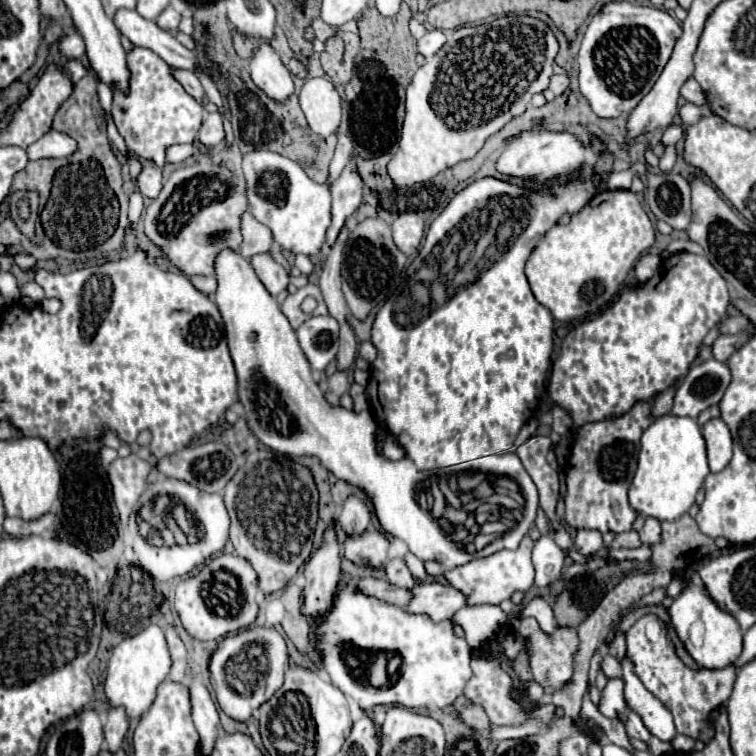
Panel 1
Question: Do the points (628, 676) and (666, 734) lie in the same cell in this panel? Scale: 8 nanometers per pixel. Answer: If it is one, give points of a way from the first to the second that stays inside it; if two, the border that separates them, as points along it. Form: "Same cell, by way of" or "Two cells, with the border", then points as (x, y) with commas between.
Same cell, by way of (661, 719)

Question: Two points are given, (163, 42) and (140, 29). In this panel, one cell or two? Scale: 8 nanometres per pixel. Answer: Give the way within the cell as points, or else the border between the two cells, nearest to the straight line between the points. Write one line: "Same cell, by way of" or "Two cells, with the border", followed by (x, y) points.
Same cell, by way of (154, 31)

